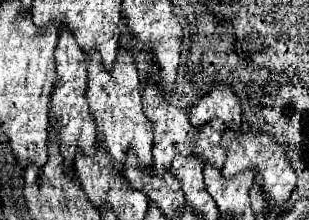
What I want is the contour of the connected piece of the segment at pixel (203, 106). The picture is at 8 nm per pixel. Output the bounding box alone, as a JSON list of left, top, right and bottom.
[190,86,242,128]

